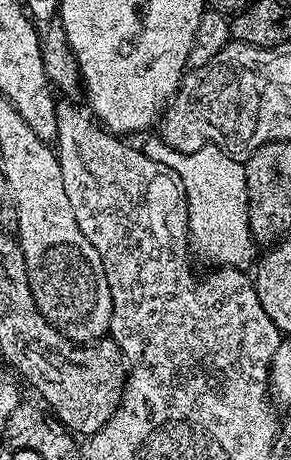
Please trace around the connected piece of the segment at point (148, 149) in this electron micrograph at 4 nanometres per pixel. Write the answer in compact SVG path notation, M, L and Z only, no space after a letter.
M150 136L145 138L147 141L146 145L144 144L144 152L148 159L156 159L156 163L164 163L175 169L186 188L190 240L193 248L197 252L199 249L208 260L215 261L213 264L218 267L253 266L256 261L256 242L248 223L245 164L216 145L206 145L200 151L181 153L162 140L161 136Z

